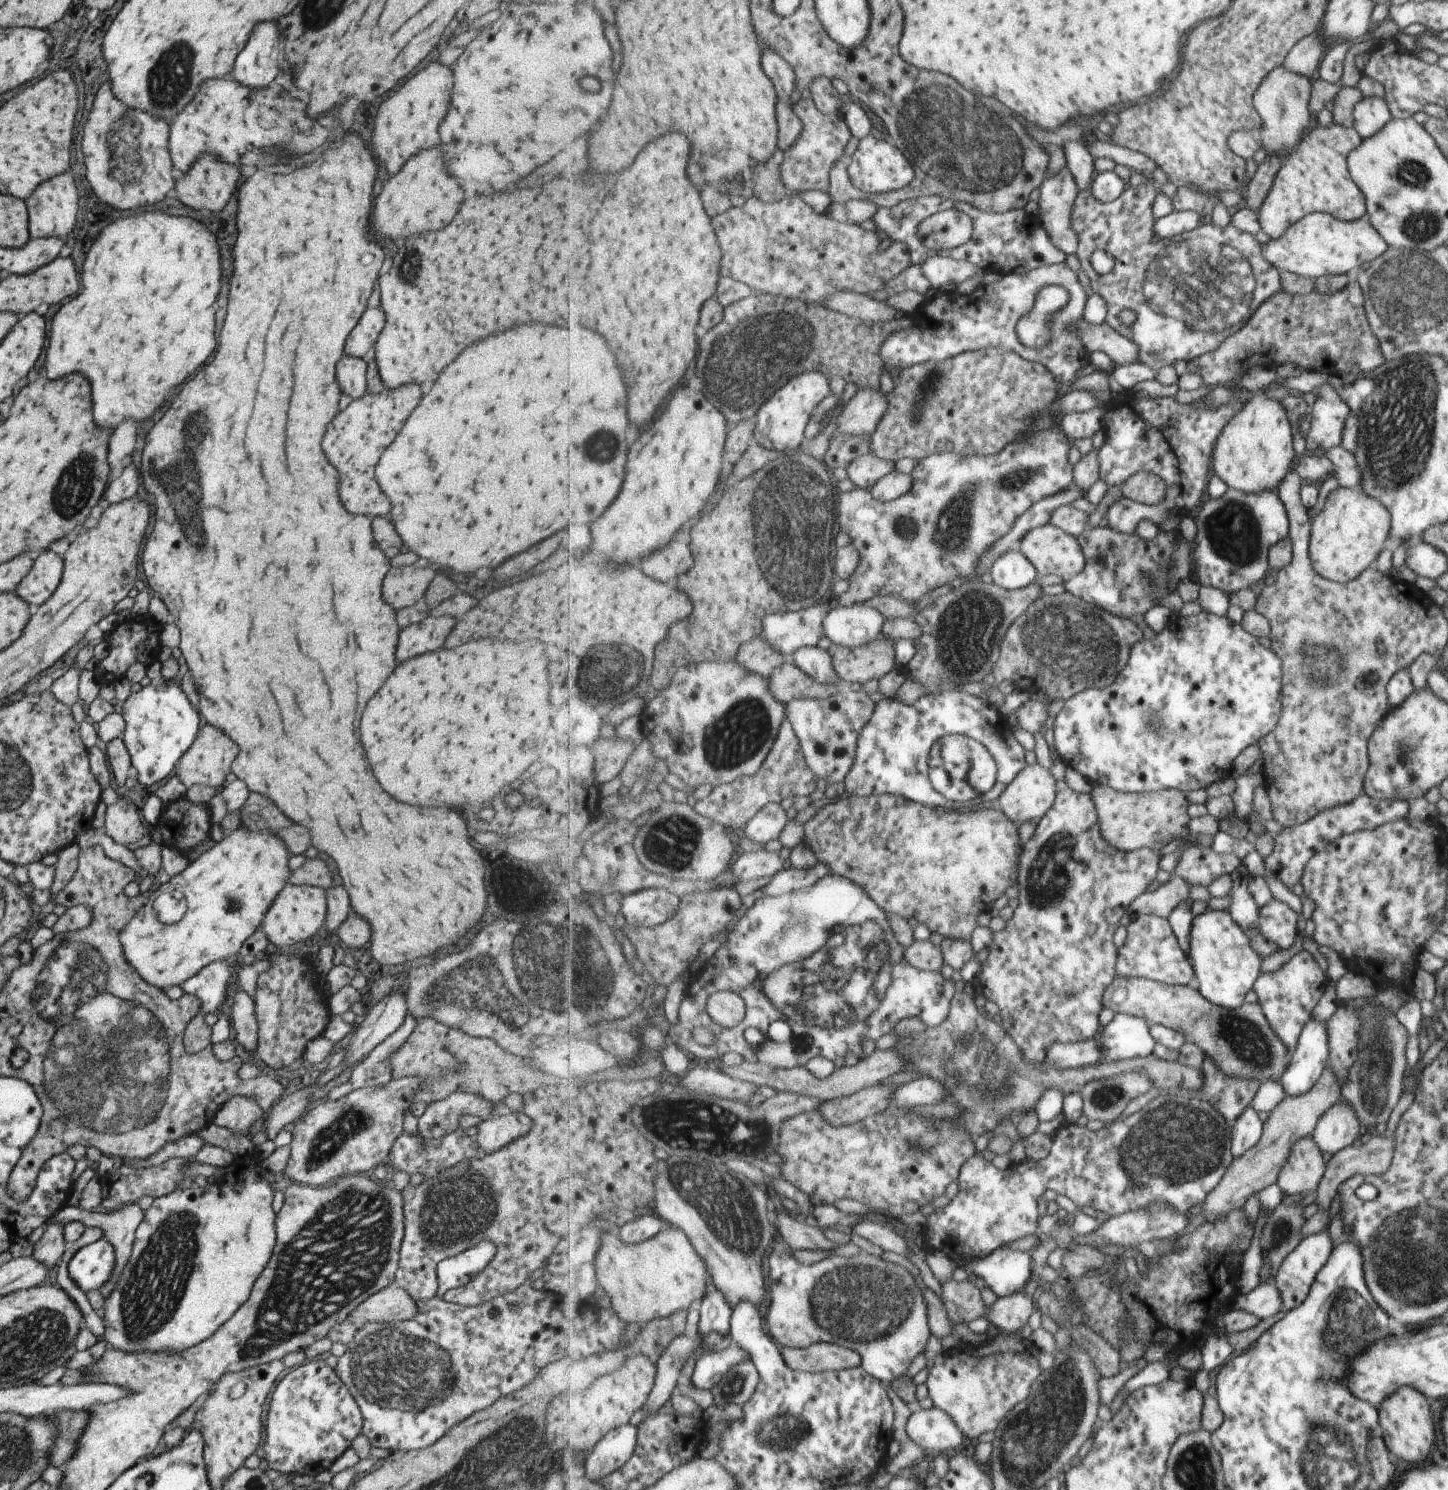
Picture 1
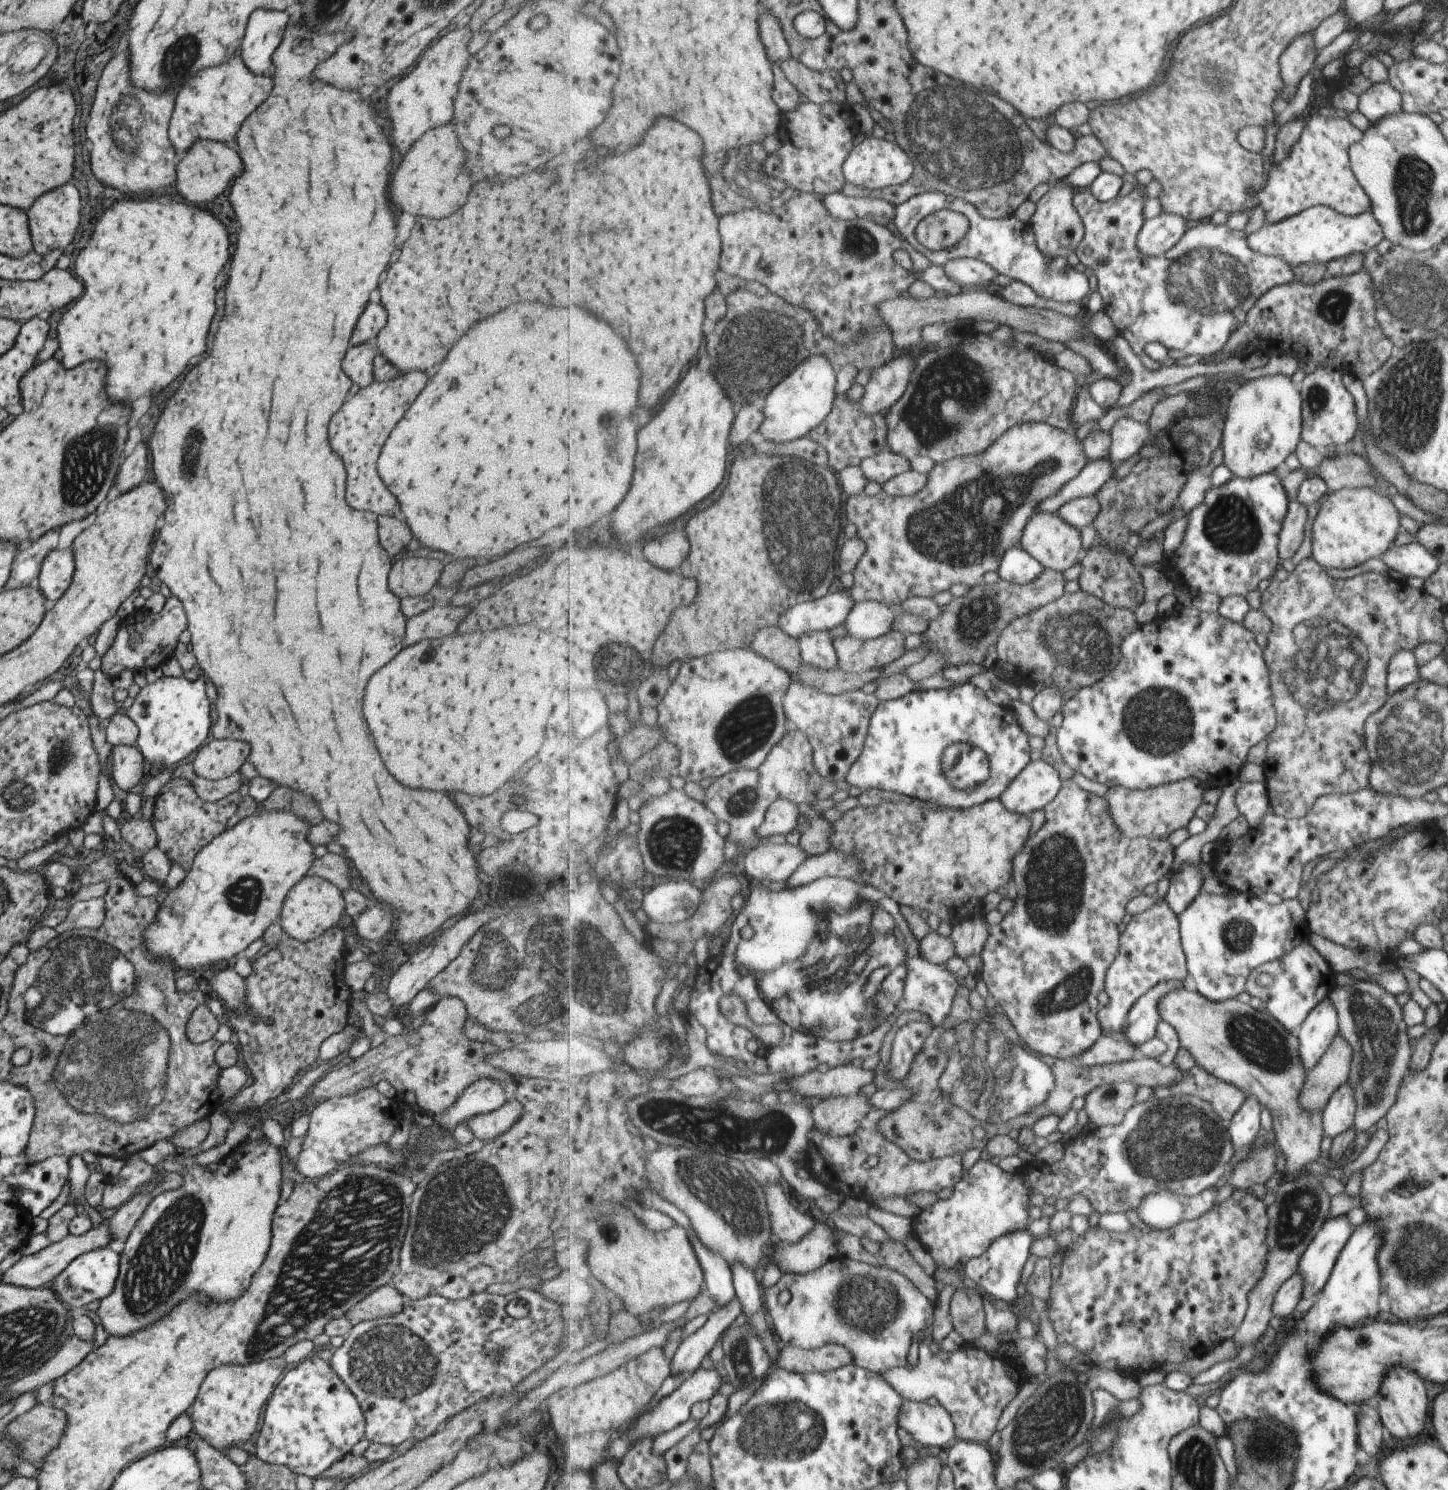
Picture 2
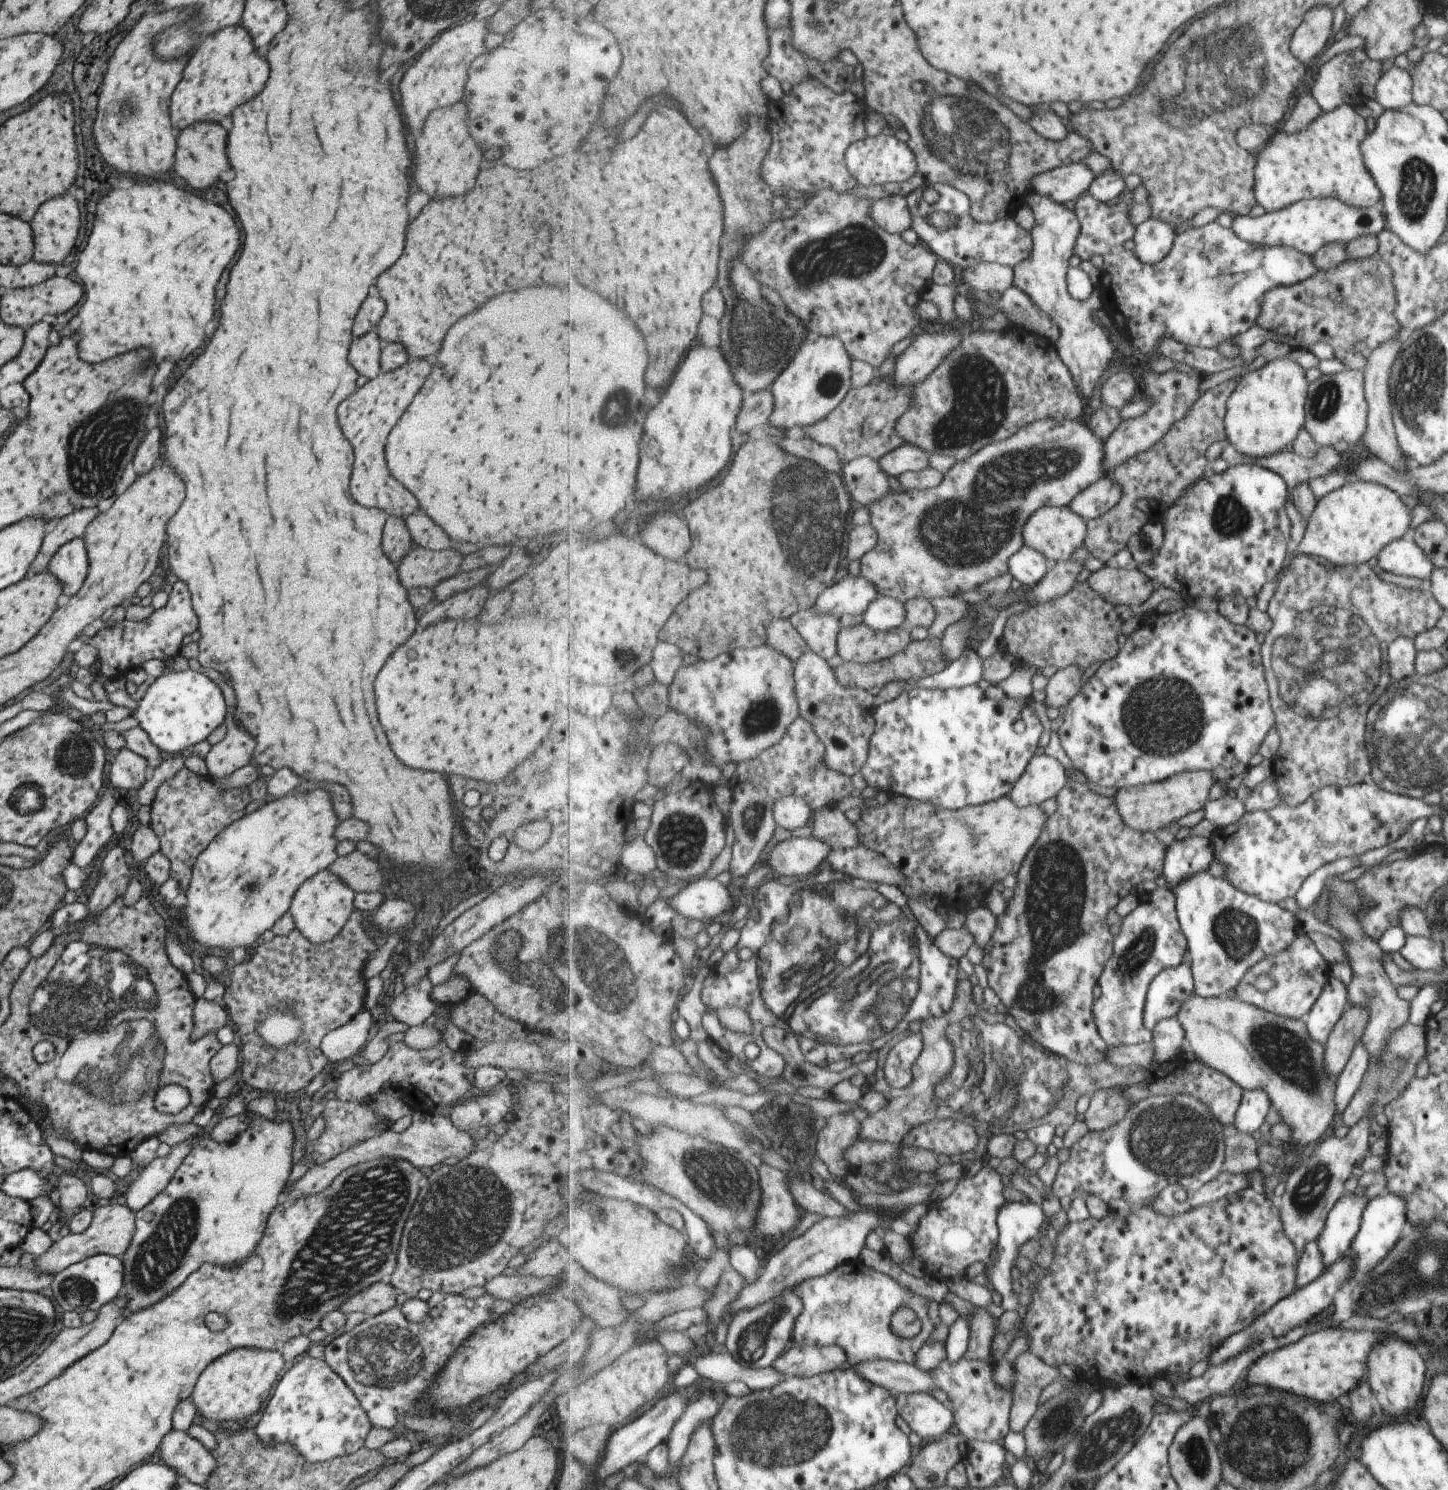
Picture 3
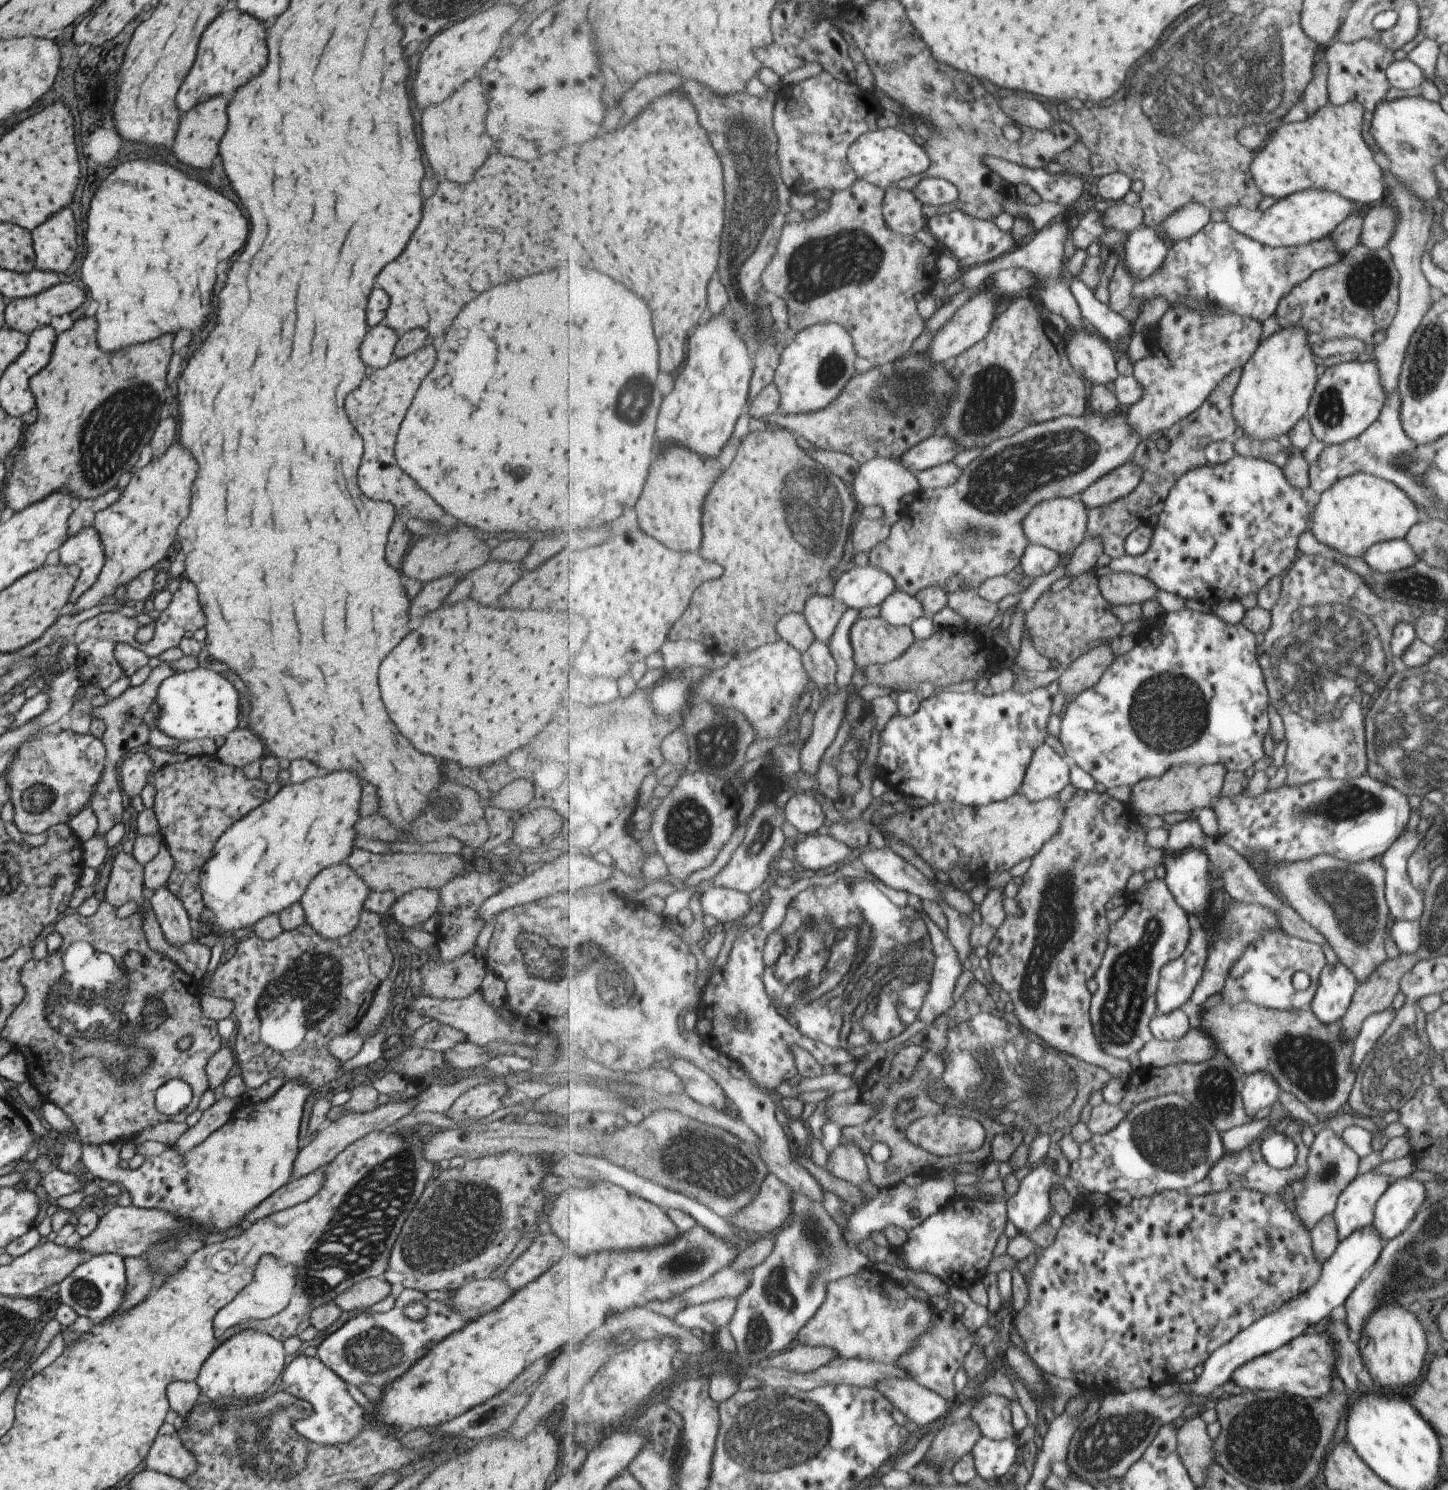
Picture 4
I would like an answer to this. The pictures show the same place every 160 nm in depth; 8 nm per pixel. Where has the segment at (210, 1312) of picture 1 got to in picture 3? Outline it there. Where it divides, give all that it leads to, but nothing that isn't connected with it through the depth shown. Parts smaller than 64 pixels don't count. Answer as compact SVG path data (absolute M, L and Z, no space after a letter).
M251 1115L245 1130L229 1143L216 1143L209 1135L201 1136L165 1188L141 1210L134 1212L134 1233L120 1258L124 1268L122 1290L126 1294L126 1310L129 1313L155 1304L176 1289L200 1264L232 1267L250 1256L291 1172L293 1133L291 1123L281 1118L283 1116L269 1120L260 1115Z

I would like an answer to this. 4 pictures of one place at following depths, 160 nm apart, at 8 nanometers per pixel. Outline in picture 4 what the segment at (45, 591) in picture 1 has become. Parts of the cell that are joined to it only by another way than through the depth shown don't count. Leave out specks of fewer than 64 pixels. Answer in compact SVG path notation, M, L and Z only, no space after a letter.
M91 527L71 535L58 548L60 562L79 566L77 584L73 585L68 602L74 603L97 580L105 555L98 532Z

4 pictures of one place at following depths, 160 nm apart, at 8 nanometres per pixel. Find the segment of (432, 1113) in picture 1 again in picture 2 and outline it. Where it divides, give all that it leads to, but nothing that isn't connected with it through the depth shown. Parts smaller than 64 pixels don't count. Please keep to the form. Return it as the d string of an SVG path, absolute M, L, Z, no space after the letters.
M479 1078L459 1094L459 1098L445 1112L431 1116L433 1124L437 1124L440 1130L452 1134L455 1126L463 1124L467 1118L493 1112L495 1108L505 1104L506 1098L507 1095L497 1080Z

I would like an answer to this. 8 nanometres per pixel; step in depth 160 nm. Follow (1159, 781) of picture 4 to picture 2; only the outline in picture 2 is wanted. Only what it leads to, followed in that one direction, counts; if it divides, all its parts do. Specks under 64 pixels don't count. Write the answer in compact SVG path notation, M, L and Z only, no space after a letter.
M1189 778L1175 784L1167 784L1147 790L1127 790L1124 787L1111 787L1104 796L1109 802L1111 816L1121 834L1131 840L1167 839L1175 830L1188 829L1196 817L1197 808L1203 805L1203 786L1197 778Z

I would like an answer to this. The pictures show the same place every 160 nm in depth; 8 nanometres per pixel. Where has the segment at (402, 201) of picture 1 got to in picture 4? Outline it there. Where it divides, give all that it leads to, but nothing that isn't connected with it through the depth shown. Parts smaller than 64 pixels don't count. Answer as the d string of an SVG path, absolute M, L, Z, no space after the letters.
M475 76L467 84L460 84L449 98L439 104L431 104L421 114L421 148L429 166L437 174L443 174L447 180L453 180L457 184L471 180L493 146L484 125L488 109L486 90L479 80Z

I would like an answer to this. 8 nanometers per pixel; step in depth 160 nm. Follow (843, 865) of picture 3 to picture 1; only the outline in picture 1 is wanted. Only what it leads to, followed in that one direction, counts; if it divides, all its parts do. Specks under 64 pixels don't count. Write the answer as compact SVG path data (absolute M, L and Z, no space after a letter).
M817 863L813 868L800 869L789 867L773 876L773 879L760 888L763 894L771 897L781 897L797 890L805 889L816 884L821 878L831 875L830 866L825 863Z

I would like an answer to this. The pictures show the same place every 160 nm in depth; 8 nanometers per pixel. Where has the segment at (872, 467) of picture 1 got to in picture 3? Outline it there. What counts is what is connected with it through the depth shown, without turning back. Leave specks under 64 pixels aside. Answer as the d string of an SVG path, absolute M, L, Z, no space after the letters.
M906 443L879 460L882 469L891 476L900 477L906 472L919 472L929 468L933 454L920 446Z

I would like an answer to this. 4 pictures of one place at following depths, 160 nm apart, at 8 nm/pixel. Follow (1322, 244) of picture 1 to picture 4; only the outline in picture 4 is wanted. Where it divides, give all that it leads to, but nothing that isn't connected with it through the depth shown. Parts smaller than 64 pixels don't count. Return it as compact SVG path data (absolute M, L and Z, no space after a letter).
M1305 189L1293 192L1292 195L1275 199L1275 202L1263 211L1245 207L1229 207L1226 220L1232 229L1259 241L1262 245L1275 247L1294 247L1329 236L1341 222L1355 211L1353 204L1340 193L1333 191Z

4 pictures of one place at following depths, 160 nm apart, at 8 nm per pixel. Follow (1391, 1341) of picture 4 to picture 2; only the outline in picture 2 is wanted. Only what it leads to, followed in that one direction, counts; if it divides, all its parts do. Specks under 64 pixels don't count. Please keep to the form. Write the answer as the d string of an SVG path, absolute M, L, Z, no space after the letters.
M1403 1365L1389 1367L1375 1400L1378 1402L1378 1417L1393 1438L1407 1440L1407 1438L1417 1436L1423 1430L1425 1420L1427 1420L1427 1416L1425 1416L1425 1404L1427 1404L1425 1384L1421 1382L1421 1376L1410 1368Z

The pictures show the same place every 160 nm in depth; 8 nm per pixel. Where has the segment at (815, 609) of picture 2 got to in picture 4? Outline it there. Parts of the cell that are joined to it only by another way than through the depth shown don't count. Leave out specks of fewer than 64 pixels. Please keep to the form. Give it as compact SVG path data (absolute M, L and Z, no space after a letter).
M867 564L841 574L833 596L847 603L848 608L861 610L865 606L881 606L897 590L897 581L886 570Z

